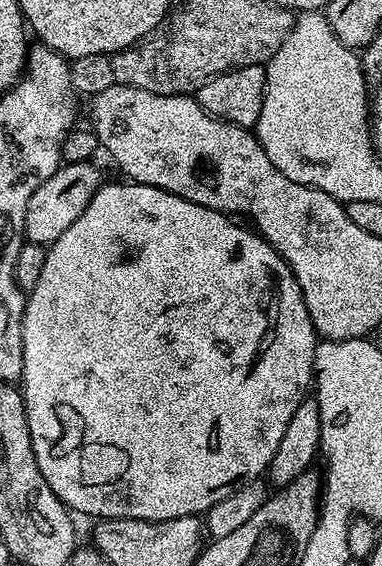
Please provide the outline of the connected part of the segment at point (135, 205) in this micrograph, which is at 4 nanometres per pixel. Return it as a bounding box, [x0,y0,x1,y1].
[19,181,319,521]

